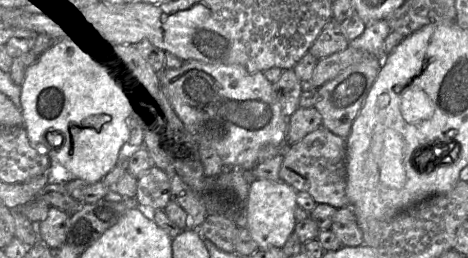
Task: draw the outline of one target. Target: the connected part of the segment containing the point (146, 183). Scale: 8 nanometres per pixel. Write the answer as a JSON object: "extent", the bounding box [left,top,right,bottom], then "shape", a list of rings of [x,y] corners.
{"extent":[136,166,170,218],"shape":[[[153,166],[138,179],[136,200],[143,213],[153,218],[154,212],[163,210],[170,201],[170,173]]]}

